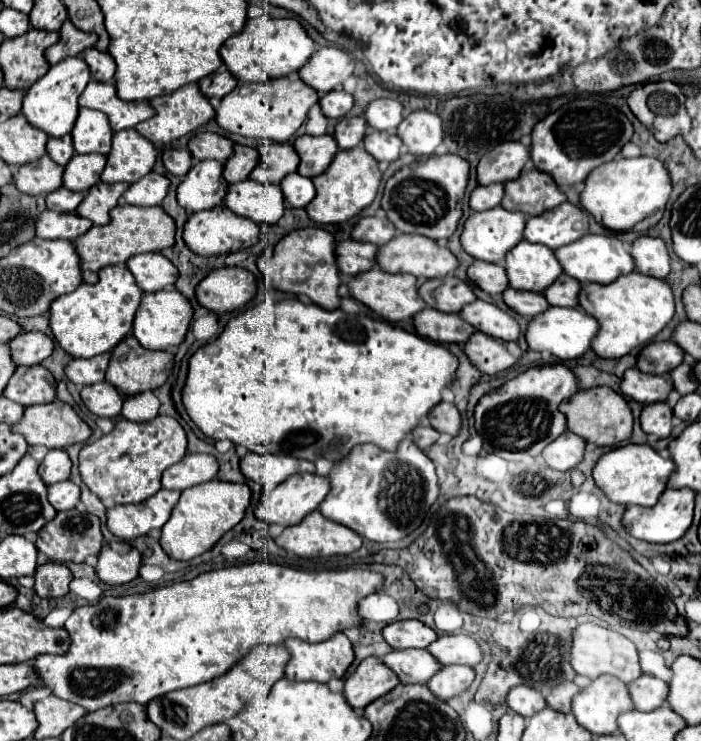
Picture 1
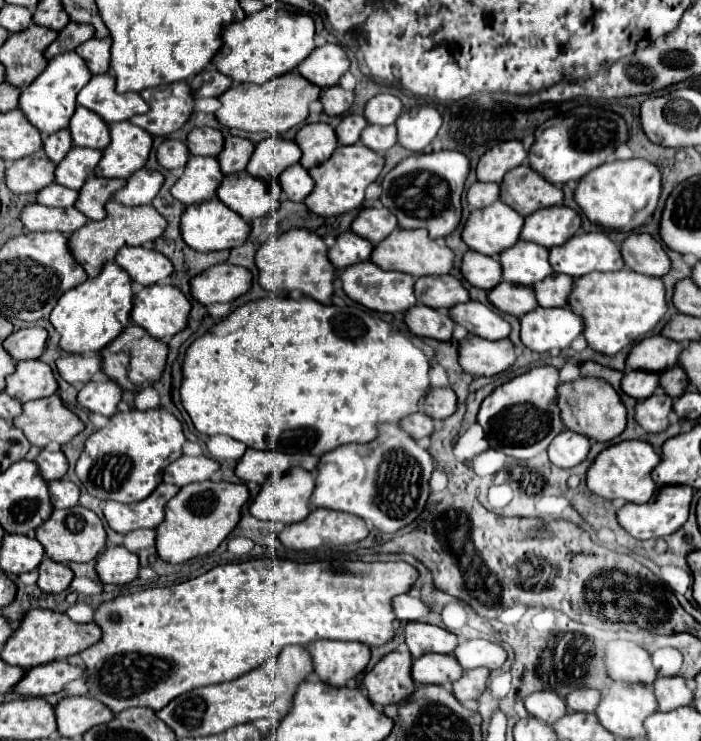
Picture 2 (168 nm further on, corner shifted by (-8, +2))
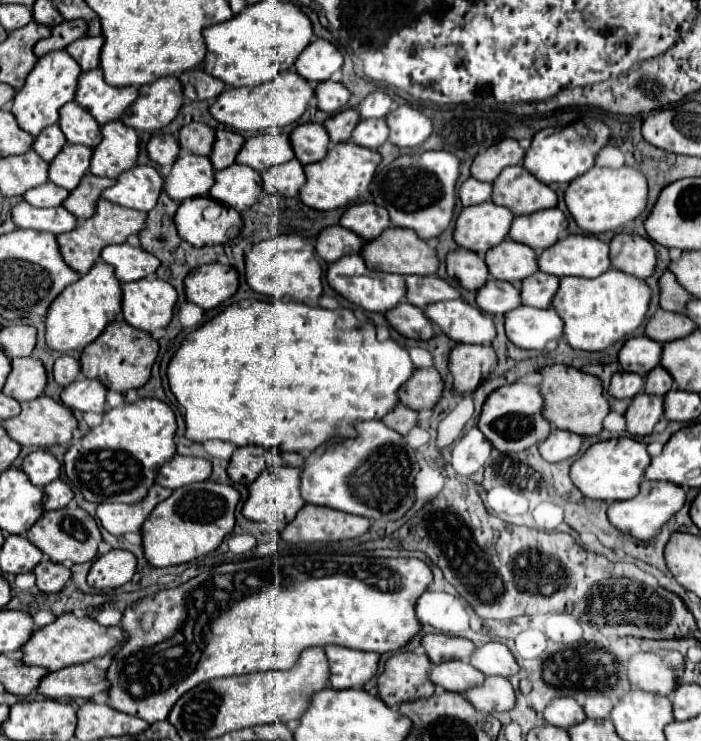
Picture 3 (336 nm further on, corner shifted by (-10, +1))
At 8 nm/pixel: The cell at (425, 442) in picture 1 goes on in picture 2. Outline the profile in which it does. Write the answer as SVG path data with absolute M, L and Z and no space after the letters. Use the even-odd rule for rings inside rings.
M417 411L417 413L401 419L399 427L403 431L407 431L413 439L421 439L421 437L429 437L433 433L433 419L429 419L425 413Z

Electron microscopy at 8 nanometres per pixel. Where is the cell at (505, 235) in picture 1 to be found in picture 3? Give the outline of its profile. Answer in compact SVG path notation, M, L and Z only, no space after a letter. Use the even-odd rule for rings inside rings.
M493 202L463 208L457 218L453 238L461 248L485 254L495 244L507 240L513 218L515 216L509 208L501 208Z

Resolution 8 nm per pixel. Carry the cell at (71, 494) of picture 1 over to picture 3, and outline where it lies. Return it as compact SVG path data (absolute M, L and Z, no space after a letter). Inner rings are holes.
M53 480L43 490L45 490L45 496L43 496L45 510L65 508L71 502L71 498L73 498L73 490L63 480Z

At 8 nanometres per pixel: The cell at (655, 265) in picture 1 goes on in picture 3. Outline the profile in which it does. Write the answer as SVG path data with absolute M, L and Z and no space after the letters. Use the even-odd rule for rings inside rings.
M617 234L611 242L611 264L635 278L649 278L655 272L657 252L651 240L637 234Z

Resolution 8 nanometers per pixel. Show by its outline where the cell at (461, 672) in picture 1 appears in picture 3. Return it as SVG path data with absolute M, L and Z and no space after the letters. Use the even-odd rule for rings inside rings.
M487 676L483 684L469 688L465 698L479 710L479 712L493 712L493 710L509 710L515 702L513 686L503 676Z

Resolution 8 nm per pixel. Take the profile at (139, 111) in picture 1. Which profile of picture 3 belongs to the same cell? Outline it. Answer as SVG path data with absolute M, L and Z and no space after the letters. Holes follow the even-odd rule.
M95 68L91 72L81 74L79 88L75 92L75 102L103 126L111 120L119 120L127 106L131 106L137 100L137 96L139 90L135 86L109 86L101 68Z

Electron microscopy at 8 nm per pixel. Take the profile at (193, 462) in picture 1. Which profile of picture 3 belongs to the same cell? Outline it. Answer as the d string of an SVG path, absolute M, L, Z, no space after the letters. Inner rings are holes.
M173 456L163 468L159 468L157 484L165 488L181 488L193 482L203 482L211 476L211 462L193 456Z

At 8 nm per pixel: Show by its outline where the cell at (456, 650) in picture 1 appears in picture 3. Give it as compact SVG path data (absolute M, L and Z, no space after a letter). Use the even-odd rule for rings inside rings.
M487 642L475 648L469 662L485 676L513 676L519 670L513 654L501 642Z

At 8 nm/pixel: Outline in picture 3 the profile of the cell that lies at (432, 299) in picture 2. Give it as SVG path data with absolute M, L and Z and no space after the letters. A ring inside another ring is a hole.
M407 276L407 302L425 308L441 300L461 298L459 290L439 276Z

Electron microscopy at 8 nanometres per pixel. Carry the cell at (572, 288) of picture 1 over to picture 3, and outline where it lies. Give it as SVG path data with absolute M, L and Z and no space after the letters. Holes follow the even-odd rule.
M537 272L535 276L523 280L521 284L521 296L523 296L523 304L525 306L533 306L533 308L551 308L553 296L559 290L559 278L545 274L545 272Z

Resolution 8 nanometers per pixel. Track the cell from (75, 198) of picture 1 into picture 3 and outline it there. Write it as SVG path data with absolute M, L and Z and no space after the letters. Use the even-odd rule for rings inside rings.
M45 182L23 194L23 198L33 206L61 206L67 200L67 196L69 192L55 186L53 182Z

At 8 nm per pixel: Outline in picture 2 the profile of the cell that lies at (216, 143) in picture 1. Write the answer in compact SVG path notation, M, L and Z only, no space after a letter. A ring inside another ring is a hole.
M195 127L187 135L187 149L191 155L209 155L217 157L223 149L223 135L219 129L211 127Z

